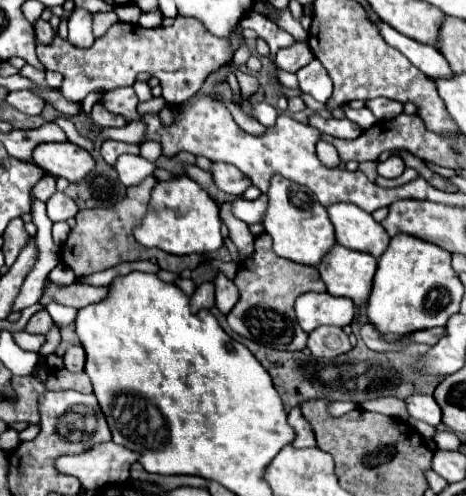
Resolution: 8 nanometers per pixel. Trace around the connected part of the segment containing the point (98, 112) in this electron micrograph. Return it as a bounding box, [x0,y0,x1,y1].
[89,105,127,129]

